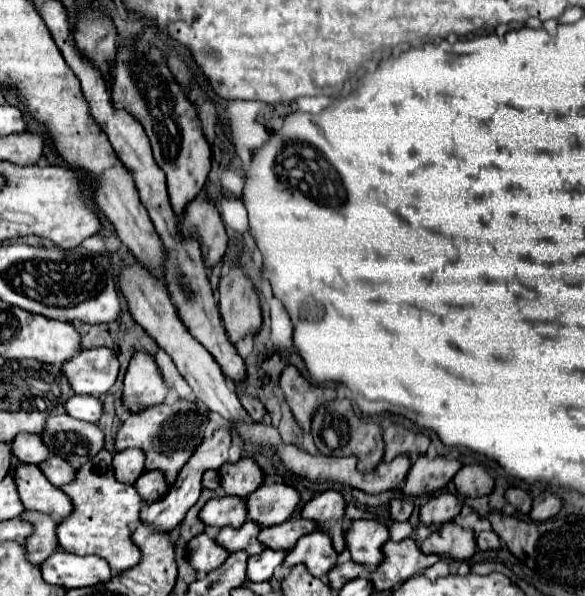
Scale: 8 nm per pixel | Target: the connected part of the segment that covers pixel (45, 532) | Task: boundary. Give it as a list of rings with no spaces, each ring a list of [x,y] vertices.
[[[26,510],[20,518],[34,524],[32,536],[26,538],[26,550],[28,550],[28,560],[30,562],[42,564],[46,558],[50,558],[54,552],[60,550],[60,546],[56,544],[56,526],[58,526],[58,522],[52,516]]]

